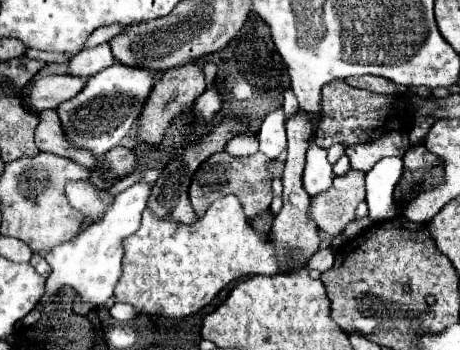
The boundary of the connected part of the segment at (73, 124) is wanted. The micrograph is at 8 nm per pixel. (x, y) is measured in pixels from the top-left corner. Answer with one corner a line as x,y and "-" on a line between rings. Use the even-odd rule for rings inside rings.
112,65
86,83
86,87
74,97
58,105
58,115
64,127
66,137
84,149
90,149
96,159
102,159
106,151
118,145
118,141
130,131
134,119
140,115
146,97
152,87
160,81
162,71
150,71
142,67
128,65

